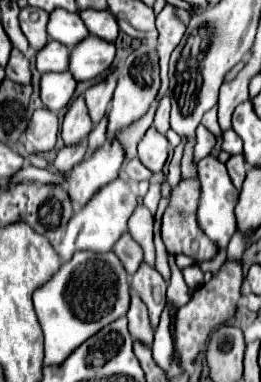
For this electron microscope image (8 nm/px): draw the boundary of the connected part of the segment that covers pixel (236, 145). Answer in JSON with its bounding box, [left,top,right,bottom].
[222,128,242,154]

